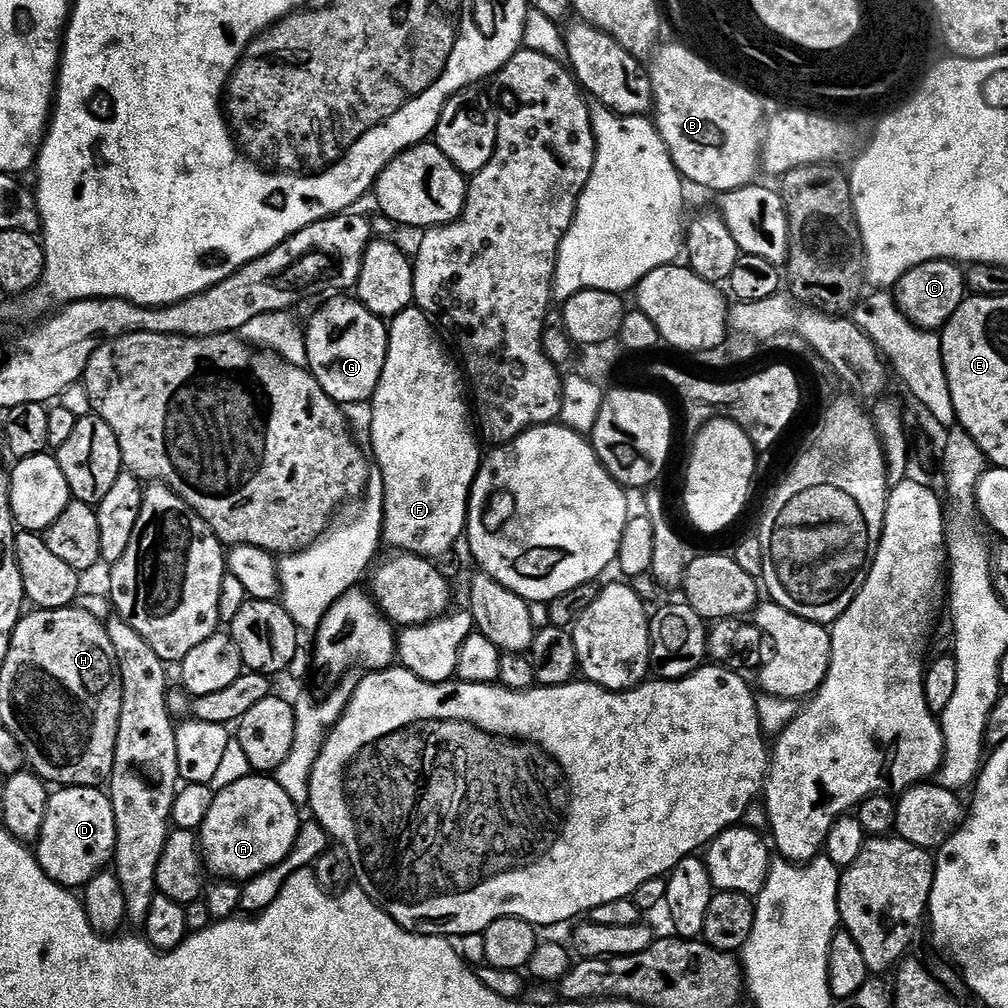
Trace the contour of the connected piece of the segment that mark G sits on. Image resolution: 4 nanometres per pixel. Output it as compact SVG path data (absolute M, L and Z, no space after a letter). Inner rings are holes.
M336 294L333 300L328 300L312 316L308 328L304 332L305 346L308 351L307 369L311 372L326 390L331 400L335 400L341 406L347 404L360 404L371 401L372 395L376 393L378 382L382 378L382 366L386 366L386 350L388 349L388 324L374 313L359 299L347 300L347 295Z

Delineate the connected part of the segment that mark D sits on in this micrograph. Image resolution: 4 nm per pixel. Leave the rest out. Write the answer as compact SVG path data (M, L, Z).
M65 785L48 797L46 818L43 819L34 855L52 881L64 888L78 890L109 865L115 855L116 842L117 822L114 821L112 799L107 791L101 787Z

